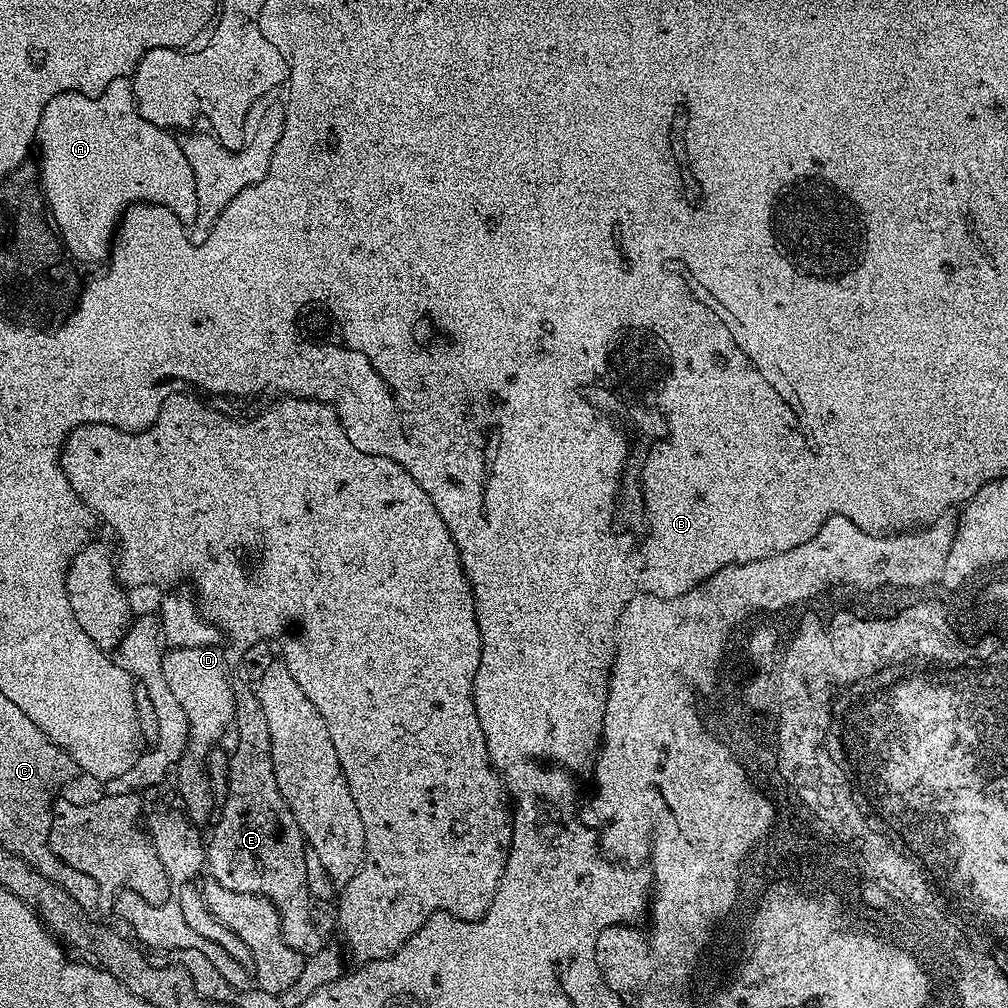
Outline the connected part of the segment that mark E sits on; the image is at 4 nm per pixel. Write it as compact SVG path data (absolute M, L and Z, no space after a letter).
M242 679L239 686L239 740L240 749L236 753L236 758L232 761L231 772L231 792L225 798L224 803L221 806L220 821L217 826L212 830L212 838L210 839L211 853L209 858L212 862L212 873L214 878L219 884L227 889L233 889L237 894L255 894L255 892L268 892L268 896L272 896L272 900L276 900L275 912L280 919L281 938L285 943L290 943L294 946L294 950L306 950L307 952L314 952L318 950L318 945L314 939L314 932L312 932L312 924L310 921L310 913L304 909L304 899L310 895L310 888L308 888L308 864L304 861L304 854L306 855L306 843L303 834L300 832L298 822L295 821L294 814L291 813L290 806L284 800L282 794L279 792L278 782L275 781L274 766L271 762L271 746L270 746L270 734L266 726L266 714L262 714L262 706L258 702L256 697L256 689L247 679Z

